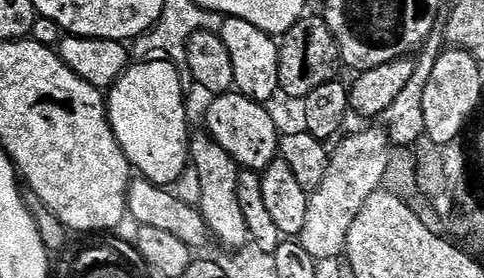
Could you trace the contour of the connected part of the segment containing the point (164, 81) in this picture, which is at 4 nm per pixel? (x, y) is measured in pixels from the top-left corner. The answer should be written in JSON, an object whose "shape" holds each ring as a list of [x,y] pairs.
{"shape":[[[165,58],[132,63],[115,81],[107,100],[107,118],[134,171],[154,185],[171,186],[189,167],[187,100],[183,97],[183,80],[178,70],[161,59]]]}

